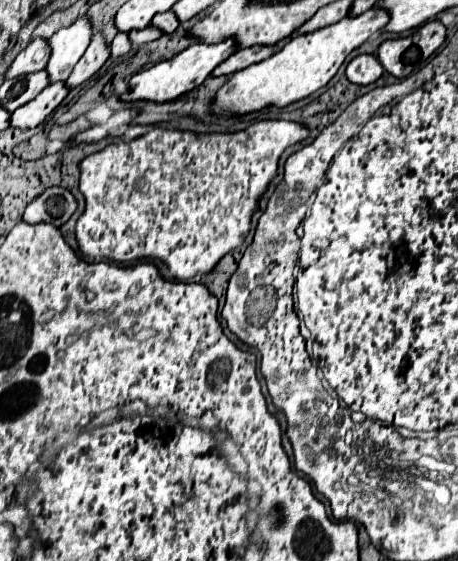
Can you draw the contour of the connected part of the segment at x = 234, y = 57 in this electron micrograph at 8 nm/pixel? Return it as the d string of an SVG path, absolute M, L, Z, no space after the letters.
M287 40L275 44L273 48L243 48L243 50L237 50L225 62L221 62L221 66L217 66L217 70L213 70L211 76L229 76L237 70L251 66L251 64L257 64L257 62L269 58L271 54L279 52L283 48L283 44L287 44Z

